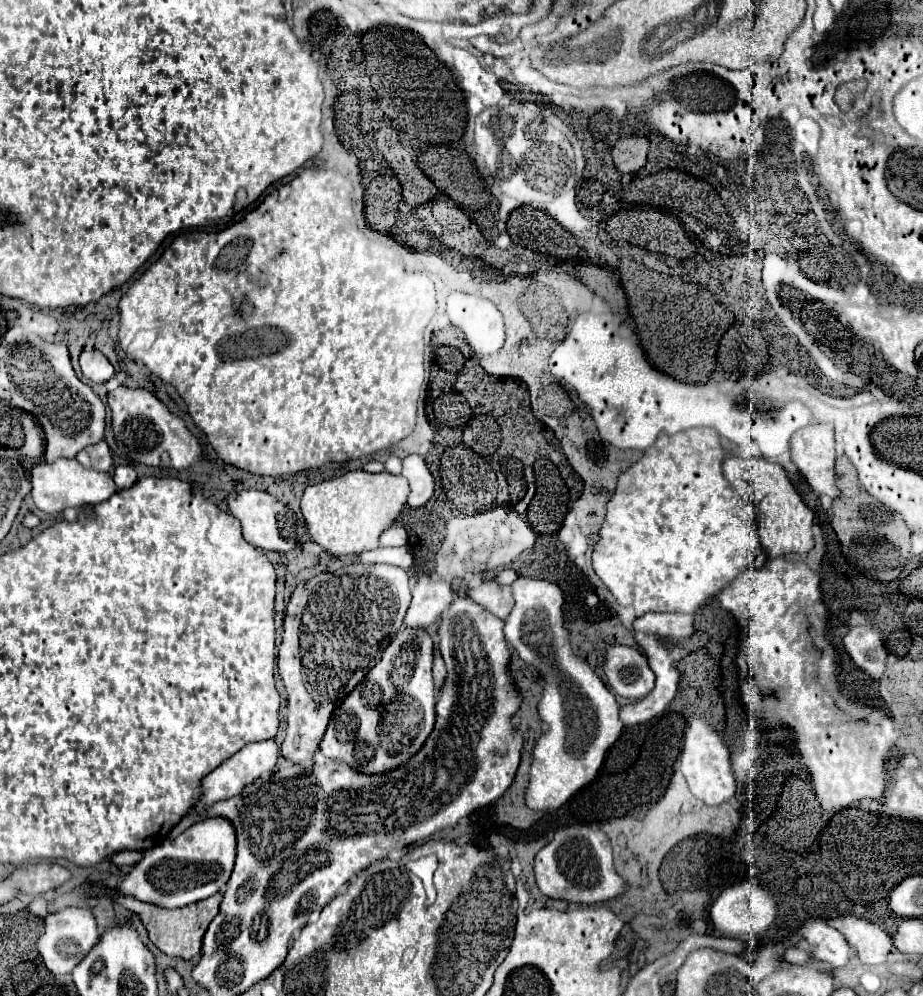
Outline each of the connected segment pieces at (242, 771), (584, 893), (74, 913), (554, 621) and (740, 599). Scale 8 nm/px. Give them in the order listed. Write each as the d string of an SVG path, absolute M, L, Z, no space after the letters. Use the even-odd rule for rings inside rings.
M272 739L244 745L236 755L226 759L218 769L214 769L208 777L204 777L204 781L202 781L202 797L200 797L200 801L196 803L196 807L192 811L194 813L202 813L206 807L214 805L216 801L222 801L222 799L228 799L232 795L238 795L248 783L258 779L262 773L272 771L274 765L276 765L276 757L278 757L278 745Z
M568 825L556 831L554 839L544 845L534 859L538 889L550 899L574 903L604 903L626 891L624 879L612 867L612 847L604 831L590 825Z
M68 907L64 911L52 913L44 921L44 933L38 939L38 951L46 963L46 967L54 975L66 975L70 973L84 957L86 953L98 943L98 927L96 919L90 909L78 909L78 907Z
M518 577L512 583L512 595L514 595L514 607L510 617L504 623L504 635L510 645L518 651L520 659L528 665L532 665L540 679L544 681L542 685L542 697L538 701L538 717L548 725L548 729L542 733L542 737L536 741L534 751L532 751L532 765L530 765L530 781L524 791L524 801L526 807L532 811L552 811L560 809L578 789L594 781L598 775L604 757L608 749L618 741L622 735L622 721L618 717L618 703L614 695L606 689L606 685L600 681L600 677L594 673L594 669L574 655L570 647L570 635L564 627L562 621L562 605L564 597L558 585L546 581L546 579L530 579L530 577Z
M776 557L768 559L761 569L752 567L750 571L742 573L714 599L736 617L741 631L742 644L737 657L740 669L738 684L749 728L784 725L792 731L790 739L812 777L816 797L824 811L838 812L862 799L880 801L886 787L886 759L890 749L896 745L900 731L884 711L870 709L868 705L858 703L854 697L846 697L846 693L838 689L838 655L836 649L822 639L822 629L828 629L828 611L822 601L820 577L806 563ZM806 721L812 723L814 733L806 733Z

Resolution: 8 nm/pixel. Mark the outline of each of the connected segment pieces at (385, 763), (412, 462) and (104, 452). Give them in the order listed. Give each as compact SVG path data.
M402 631L394 635L390 645L384 649L380 663L376 663L358 687L342 701L338 711L334 711L326 735L318 745L320 751L330 759L340 759L348 763L352 769L362 773L384 773L396 769L398 765L406 763L426 741L430 731L434 729L434 703L436 703L436 689L432 683L432 637L426 631Z
M404 457L402 475L408 479L410 507L422 507L434 495L434 477L428 471L422 457Z
M100 441L96 445L82 449L76 455L76 459L80 465L84 465L88 469L96 469L96 471L112 471L112 467L114 467L112 453L110 453L110 447L106 445L106 441Z

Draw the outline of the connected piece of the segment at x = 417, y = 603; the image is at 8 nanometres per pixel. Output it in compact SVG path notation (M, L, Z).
M414 561L416 577L412 581L412 603L406 611L406 627L422 627L426 629L434 623L442 611L458 597L458 589L454 589L448 581L432 581L428 573L420 571L420 561Z

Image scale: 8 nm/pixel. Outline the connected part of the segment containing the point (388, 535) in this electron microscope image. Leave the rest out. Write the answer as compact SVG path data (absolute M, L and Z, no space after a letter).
M394 525L394 527L386 529L380 535L380 545L382 547L404 547L406 541L408 541L408 535L406 535L406 531L400 525Z

